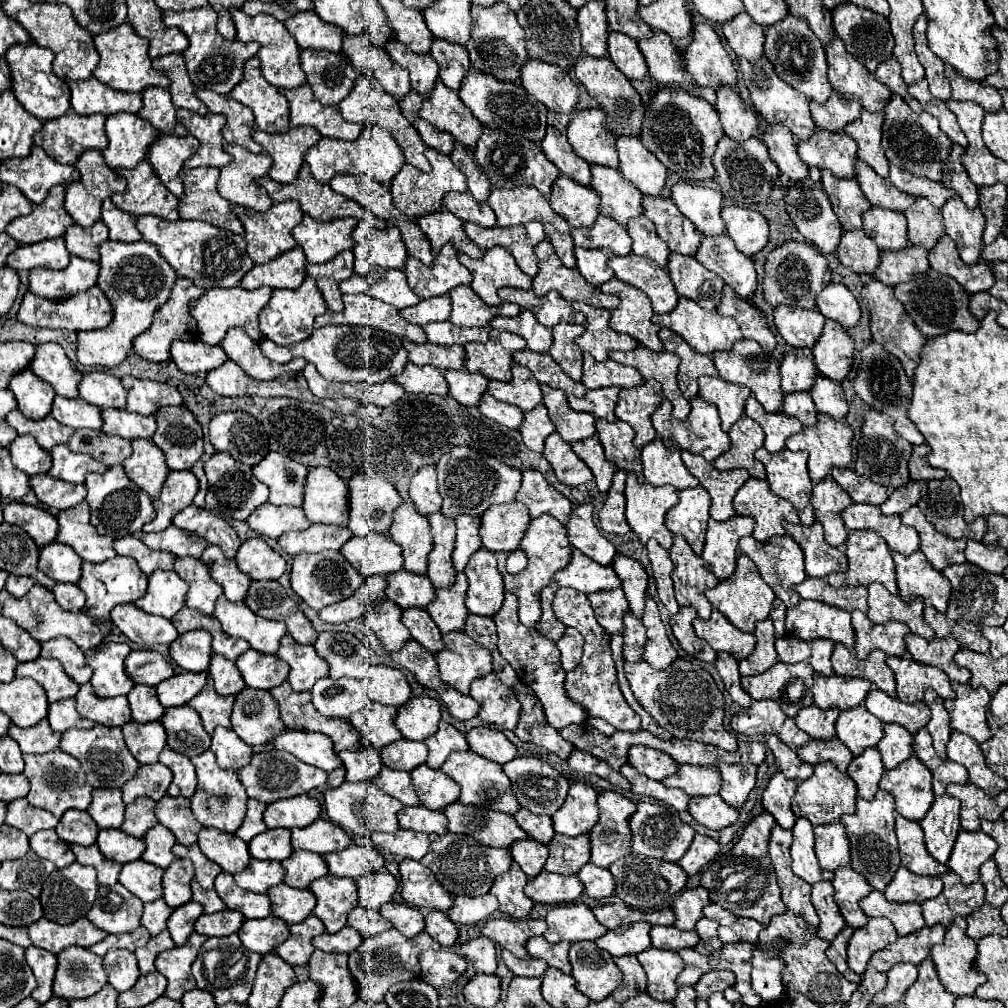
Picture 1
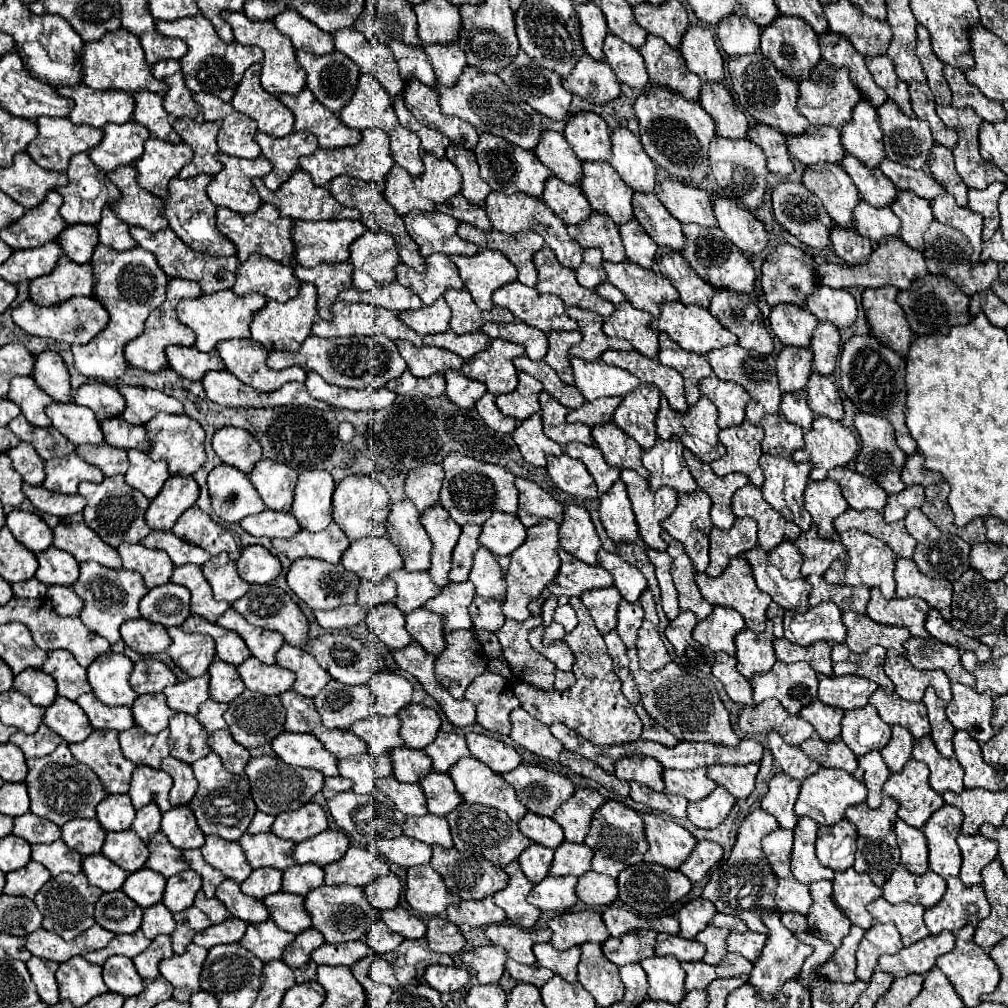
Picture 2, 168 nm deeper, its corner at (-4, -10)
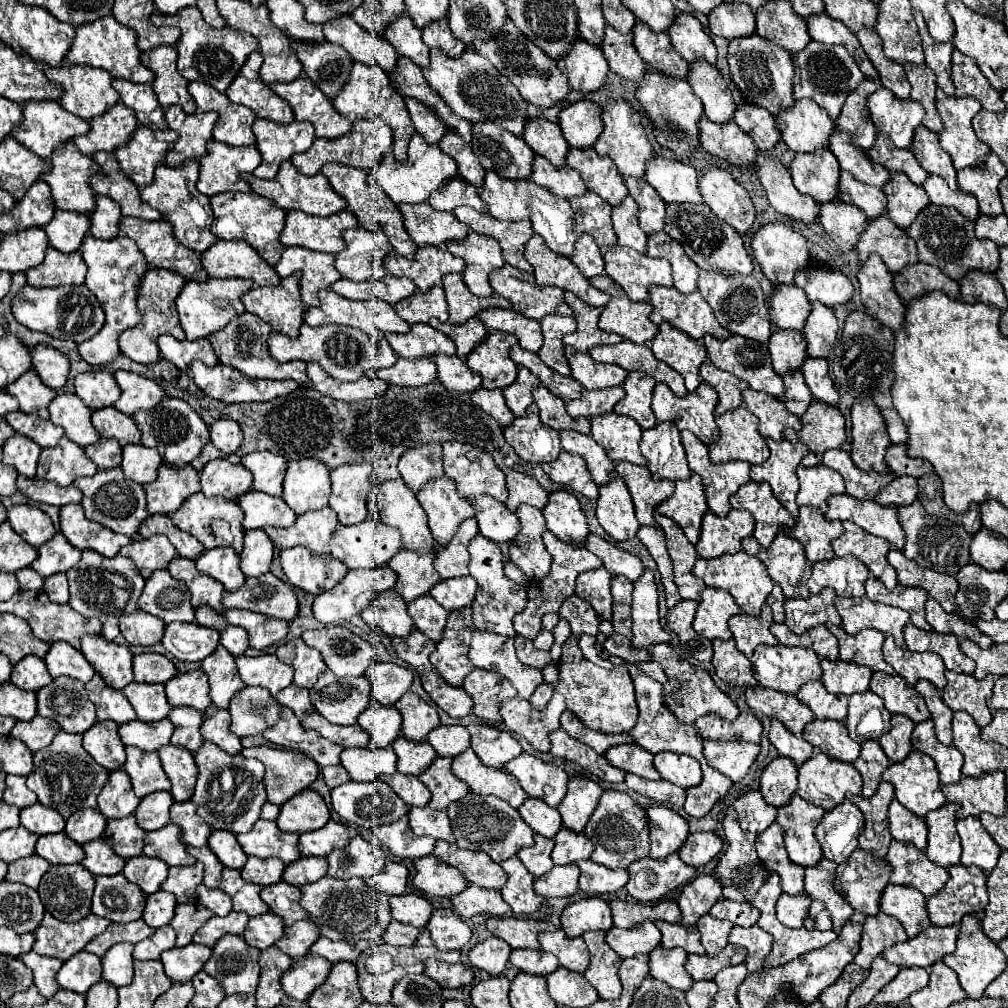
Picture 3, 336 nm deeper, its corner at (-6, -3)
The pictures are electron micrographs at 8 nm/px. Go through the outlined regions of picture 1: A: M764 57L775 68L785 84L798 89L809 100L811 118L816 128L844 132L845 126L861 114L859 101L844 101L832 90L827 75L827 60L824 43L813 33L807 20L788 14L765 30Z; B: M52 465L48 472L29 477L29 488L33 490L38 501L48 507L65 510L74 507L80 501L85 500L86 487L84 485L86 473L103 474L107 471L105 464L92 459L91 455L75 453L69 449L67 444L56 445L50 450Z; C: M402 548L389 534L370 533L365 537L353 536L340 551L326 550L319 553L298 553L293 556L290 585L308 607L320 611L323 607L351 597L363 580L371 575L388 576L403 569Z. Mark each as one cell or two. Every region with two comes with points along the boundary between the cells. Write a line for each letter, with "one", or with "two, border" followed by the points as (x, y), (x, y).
A: two, border (831, 89), (825, 101), (809, 100)
B: two, border (47, 474), (67, 482), (83, 484)
C: two, border (340, 551), (351, 565), (363, 579)

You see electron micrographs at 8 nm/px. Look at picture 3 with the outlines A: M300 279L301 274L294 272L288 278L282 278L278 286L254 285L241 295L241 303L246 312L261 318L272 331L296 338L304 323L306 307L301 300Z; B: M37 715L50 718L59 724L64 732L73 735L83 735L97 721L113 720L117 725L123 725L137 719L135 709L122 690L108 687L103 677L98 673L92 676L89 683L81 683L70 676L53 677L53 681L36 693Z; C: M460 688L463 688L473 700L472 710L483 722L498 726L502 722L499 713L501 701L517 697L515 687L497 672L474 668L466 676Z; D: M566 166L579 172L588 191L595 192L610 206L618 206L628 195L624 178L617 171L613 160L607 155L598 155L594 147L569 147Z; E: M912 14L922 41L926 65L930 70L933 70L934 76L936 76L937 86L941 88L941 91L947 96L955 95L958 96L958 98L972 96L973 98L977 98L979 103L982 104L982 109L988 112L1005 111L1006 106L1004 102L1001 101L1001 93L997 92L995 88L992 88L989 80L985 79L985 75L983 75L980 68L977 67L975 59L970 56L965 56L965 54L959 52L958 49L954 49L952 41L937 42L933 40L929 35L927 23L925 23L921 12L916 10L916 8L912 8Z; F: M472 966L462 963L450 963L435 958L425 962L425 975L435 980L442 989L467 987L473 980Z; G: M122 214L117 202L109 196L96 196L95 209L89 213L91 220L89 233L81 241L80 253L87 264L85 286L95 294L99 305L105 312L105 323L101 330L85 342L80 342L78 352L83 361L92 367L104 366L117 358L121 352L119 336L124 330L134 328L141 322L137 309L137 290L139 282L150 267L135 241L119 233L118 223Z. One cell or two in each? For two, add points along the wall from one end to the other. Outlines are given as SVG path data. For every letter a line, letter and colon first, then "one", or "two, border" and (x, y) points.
A: one
B: two, border (85, 683), (84, 687), (95, 707), (95, 717), (97, 720)
C: one
D: one
E: two, border (953, 48), (951, 52), (951, 80), (954, 86), (954, 94)
F: one
G: two, border (89, 233), (99, 239), (109, 239), (120, 234)

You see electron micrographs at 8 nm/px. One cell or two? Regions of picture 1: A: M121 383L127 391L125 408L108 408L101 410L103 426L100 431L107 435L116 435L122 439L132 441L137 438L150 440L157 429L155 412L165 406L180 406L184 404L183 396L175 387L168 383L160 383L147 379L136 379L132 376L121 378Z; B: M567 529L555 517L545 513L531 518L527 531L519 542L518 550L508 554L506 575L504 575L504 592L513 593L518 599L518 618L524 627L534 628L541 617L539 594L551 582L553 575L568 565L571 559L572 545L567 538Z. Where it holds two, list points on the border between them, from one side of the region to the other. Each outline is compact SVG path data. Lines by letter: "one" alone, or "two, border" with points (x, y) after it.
A: two, border (124, 408), (145, 415), (153, 415)
B: two, border (518, 550), (525, 557), (525, 566), (518, 572), (506, 574)

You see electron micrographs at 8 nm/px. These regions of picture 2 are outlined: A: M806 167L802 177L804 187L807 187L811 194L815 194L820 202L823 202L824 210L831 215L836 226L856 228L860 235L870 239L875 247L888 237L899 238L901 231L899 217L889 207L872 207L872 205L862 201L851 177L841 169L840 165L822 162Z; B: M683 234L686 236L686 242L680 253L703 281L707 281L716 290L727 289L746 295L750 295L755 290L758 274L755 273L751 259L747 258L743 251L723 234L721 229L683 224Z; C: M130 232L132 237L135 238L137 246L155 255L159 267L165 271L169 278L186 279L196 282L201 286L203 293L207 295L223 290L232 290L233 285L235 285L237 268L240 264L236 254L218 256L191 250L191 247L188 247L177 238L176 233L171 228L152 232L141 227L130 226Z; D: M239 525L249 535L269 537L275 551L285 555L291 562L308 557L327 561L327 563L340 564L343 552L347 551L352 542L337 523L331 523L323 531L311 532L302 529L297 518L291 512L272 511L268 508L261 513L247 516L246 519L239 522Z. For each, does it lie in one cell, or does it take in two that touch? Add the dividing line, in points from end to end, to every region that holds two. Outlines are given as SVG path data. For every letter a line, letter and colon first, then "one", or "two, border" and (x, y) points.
A: two, border (861, 199), (852, 213), (855, 227)
B: one
C: one
D: two, border (302, 529), (290, 538), (275, 537), (271, 539)

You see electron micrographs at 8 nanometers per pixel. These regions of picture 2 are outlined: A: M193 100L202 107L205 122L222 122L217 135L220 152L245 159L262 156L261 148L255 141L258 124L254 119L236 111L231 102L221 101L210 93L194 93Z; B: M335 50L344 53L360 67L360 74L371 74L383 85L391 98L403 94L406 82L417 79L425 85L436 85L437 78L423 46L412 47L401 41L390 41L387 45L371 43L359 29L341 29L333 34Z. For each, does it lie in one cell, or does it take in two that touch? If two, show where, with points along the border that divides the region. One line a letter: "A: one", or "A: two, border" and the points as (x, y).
A: one
B: two, border (387, 45), (394, 56), (399, 75), (405, 82)

